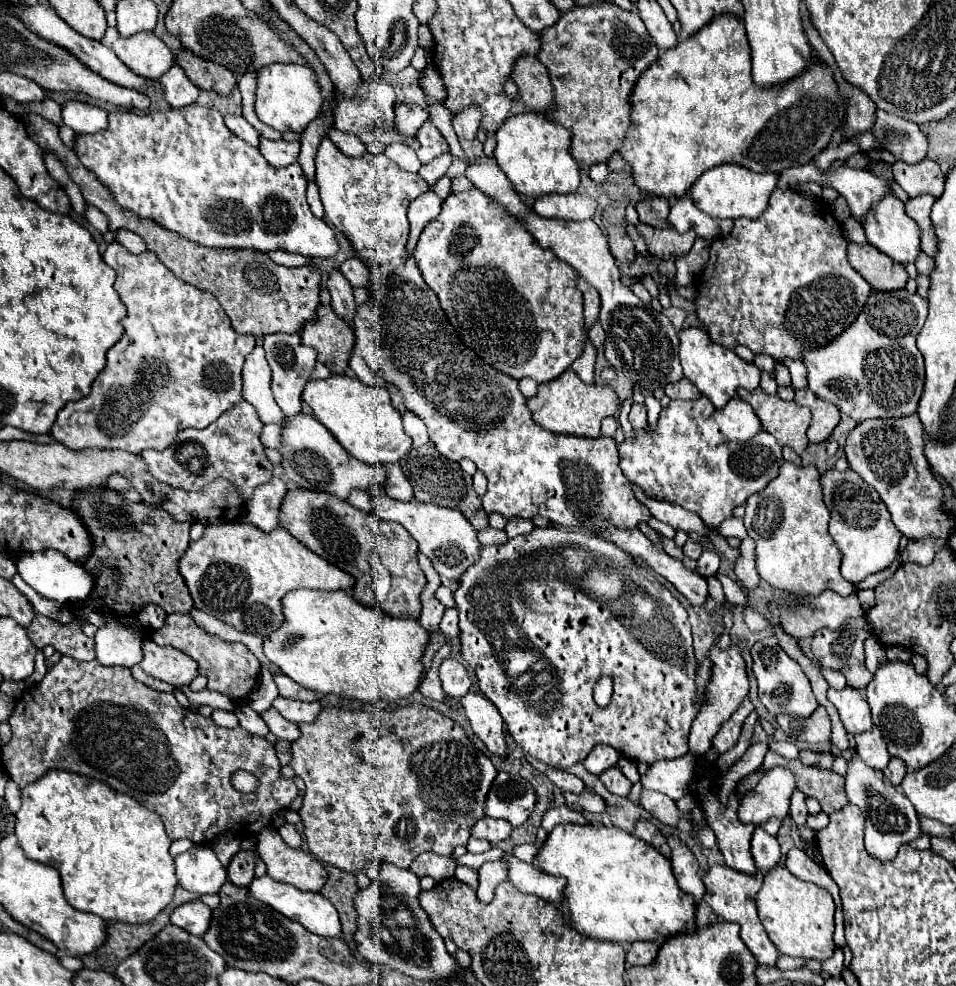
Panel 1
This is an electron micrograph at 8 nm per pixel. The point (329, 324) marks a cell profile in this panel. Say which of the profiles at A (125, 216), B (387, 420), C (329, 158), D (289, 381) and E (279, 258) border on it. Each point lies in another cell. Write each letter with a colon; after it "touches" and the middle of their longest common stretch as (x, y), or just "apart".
A: touches (312, 320)
B: touches (340, 374)
C: touches (352, 350)
D: touches (308, 347)
E: apart

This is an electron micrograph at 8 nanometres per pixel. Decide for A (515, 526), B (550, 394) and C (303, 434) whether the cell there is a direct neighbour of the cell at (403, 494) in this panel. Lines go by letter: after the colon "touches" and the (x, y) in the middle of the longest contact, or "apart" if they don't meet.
A: apart
B: apart
C: touches (387, 475)

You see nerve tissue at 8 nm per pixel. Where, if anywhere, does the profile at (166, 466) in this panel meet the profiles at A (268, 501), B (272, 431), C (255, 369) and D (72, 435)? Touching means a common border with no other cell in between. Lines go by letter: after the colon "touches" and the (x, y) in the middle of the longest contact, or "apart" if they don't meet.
A: touches (256, 487)
B: touches (260, 436)
C: touches (255, 410)
D: touches (190, 427)

